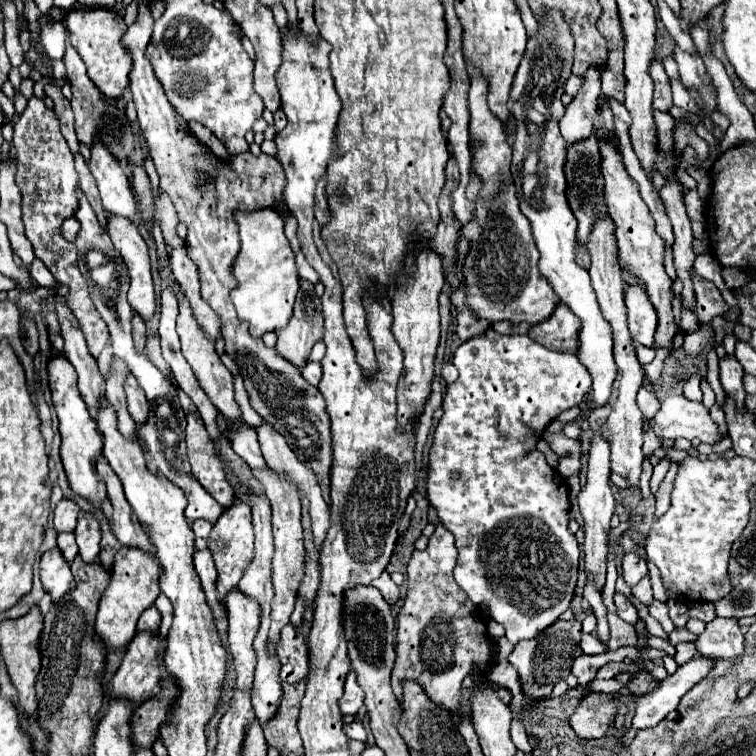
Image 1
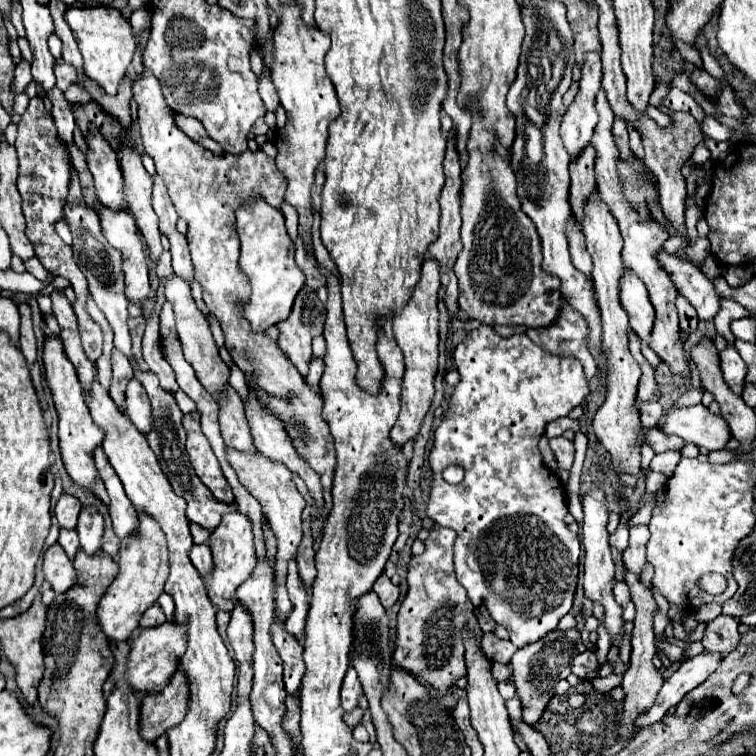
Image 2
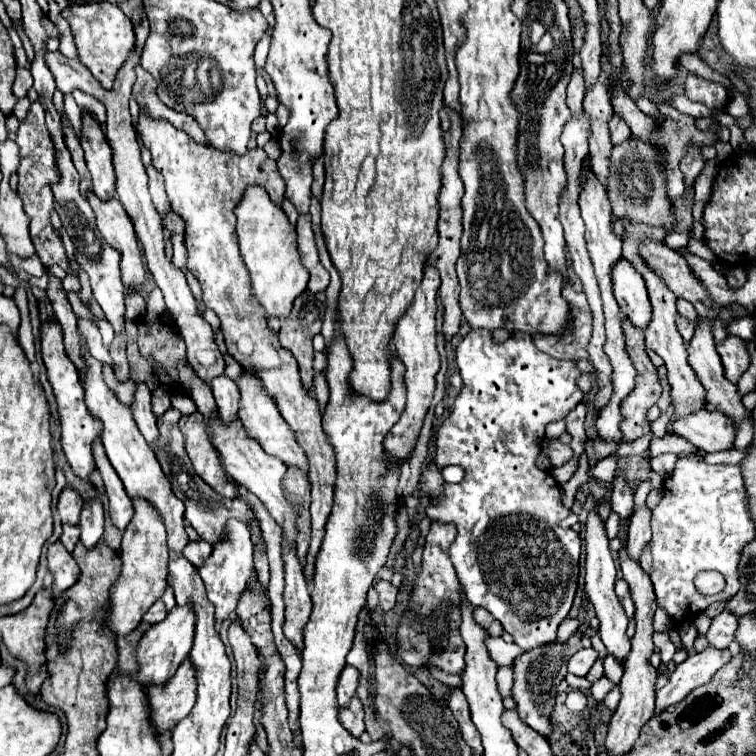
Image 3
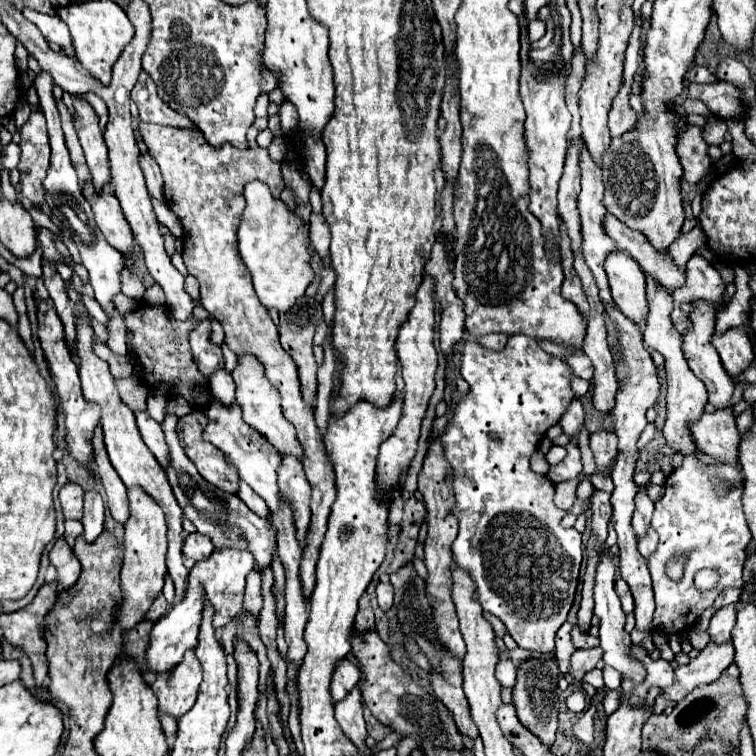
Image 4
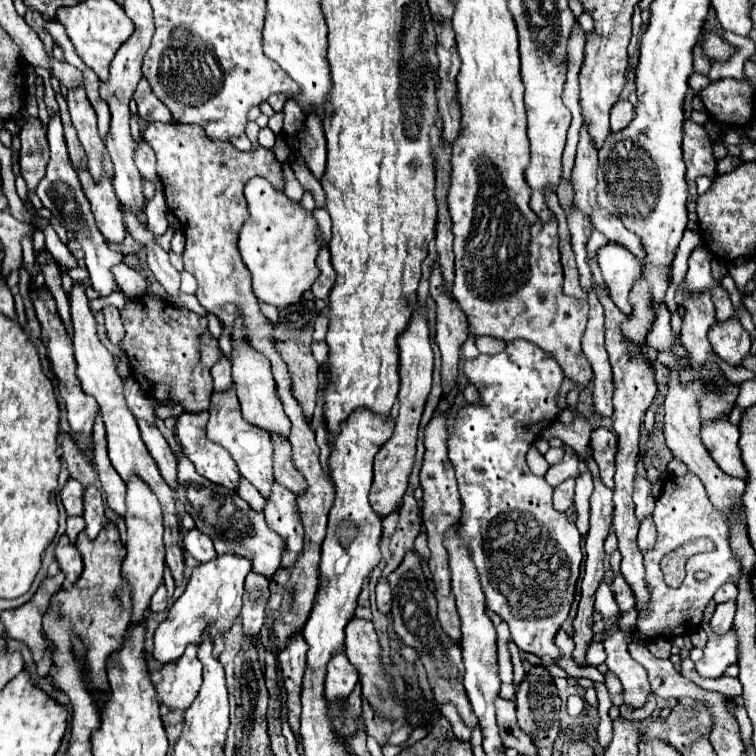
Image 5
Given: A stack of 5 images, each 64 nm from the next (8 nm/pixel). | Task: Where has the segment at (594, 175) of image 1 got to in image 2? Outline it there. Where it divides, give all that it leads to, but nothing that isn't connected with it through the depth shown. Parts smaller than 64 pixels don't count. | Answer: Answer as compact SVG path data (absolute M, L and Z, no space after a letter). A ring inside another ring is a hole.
M586 146L584 152L578 156L576 162L570 164L570 206L574 210L574 216L578 222L584 220L584 200L596 190L596 180L594 180L594 158L596 152L592 146Z

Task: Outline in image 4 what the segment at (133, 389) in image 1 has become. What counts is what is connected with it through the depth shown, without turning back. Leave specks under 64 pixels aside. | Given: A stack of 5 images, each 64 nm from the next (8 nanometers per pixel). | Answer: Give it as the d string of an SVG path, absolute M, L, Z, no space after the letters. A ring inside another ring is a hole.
M136 412L136 422L140 428L140 434L150 448L150 452L156 456L160 466L166 470L166 464L170 464L170 450L164 440L164 432L156 420L150 418L148 412Z

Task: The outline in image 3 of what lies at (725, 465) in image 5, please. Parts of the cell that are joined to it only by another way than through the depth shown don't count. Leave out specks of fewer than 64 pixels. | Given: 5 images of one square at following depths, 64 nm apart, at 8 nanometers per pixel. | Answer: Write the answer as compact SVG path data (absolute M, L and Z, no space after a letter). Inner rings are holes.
M706 408L676 420L674 432L704 452L732 450L736 436L734 422L722 416L722 412L708 412Z

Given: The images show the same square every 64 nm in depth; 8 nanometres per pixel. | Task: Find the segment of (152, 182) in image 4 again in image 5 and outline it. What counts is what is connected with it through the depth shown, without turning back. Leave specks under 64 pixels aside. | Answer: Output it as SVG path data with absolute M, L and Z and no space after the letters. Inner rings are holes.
M136 142L136 148L134 148L134 162L136 166L148 180L156 180L156 156L154 156L154 150L144 142Z

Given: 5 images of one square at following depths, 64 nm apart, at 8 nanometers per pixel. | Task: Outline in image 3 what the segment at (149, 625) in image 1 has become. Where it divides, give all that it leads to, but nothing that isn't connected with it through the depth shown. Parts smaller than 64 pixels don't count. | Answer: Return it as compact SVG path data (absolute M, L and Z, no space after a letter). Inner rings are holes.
M156 600L156 602L150 606L150 610L144 614L142 622L146 622L146 624L156 624L156 622L162 622L162 620L166 618L166 614L168 614L168 610L166 610L164 602L162 602L162 600Z

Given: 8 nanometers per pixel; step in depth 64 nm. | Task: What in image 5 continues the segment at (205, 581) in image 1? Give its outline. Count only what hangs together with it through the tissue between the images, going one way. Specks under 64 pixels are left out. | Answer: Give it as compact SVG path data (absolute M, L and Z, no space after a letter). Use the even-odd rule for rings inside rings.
M198 528L188 530L184 538L184 546L186 546L186 552L194 556L198 562L208 562L208 560L214 560L214 556L218 556L210 536L202 534Z

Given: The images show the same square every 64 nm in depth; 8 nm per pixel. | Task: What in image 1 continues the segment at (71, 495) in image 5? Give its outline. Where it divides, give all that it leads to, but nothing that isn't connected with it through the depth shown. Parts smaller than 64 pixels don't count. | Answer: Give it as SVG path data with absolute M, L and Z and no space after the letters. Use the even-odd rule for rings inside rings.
M62 498L54 508L54 526L58 532L74 532L78 520L78 504L74 500Z

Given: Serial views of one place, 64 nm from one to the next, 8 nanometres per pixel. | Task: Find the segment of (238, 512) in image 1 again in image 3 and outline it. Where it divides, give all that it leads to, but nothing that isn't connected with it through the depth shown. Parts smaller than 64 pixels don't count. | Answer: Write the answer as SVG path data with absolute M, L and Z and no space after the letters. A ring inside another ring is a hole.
M232 518L232 520L228 520L226 528L228 528L228 540L214 544L210 560L206 560L206 564L202 564L202 568L198 568L198 574L204 580L204 586L208 592L208 600L216 608L218 620L226 620L228 616L234 614L234 610L238 606L238 596L242 596L248 580L254 576L254 556L252 556L254 546L250 540L248 526L242 524L240 520Z

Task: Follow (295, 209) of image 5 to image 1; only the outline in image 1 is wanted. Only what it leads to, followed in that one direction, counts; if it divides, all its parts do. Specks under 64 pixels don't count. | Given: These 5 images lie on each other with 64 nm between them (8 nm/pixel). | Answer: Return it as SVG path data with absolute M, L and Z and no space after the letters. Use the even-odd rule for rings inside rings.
M272 208L236 212L242 248L234 264L238 288L232 290L232 302L238 318L250 324L250 334L260 338L268 330L284 328L292 316L294 298L300 290L300 276L294 264L294 252L284 236L284 218Z

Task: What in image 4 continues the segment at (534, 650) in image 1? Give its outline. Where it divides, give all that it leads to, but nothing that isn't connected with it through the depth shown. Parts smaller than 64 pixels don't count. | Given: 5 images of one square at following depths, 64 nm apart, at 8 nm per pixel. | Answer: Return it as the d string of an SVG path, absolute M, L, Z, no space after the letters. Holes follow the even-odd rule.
M576 626L572 628L572 642L574 642L576 648L592 648L592 646L598 646L598 638L594 638L590 634L584 634L584 632L578 632ZM532 658L522 664L518 670L516 686L514 686L514 706L518 712L518 720L546 746L550 748L556 738L556 728L558 728L558 710L560 710L560 700L556 694L558 688L558 678L560 670L556 668L554 660L542 660L542 658Z

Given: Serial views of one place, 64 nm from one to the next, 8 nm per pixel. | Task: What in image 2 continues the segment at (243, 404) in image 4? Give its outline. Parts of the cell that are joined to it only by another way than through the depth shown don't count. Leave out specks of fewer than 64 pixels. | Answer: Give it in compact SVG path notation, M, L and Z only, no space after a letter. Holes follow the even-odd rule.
M252 392L244 402L244 412L250 424L250 432L254 436L256 448L270 460L278 460L286 464L290 472L298 474L306 482L312 498L318 502L318 506L322 506L320 476L316 476L316 472L306 464L306 460L298 456L294 446L290 444L290 438L286 436L286 430L282 428L282 420L278 420L272 412L266 412L266 408L258 404L258 396L254 396Z

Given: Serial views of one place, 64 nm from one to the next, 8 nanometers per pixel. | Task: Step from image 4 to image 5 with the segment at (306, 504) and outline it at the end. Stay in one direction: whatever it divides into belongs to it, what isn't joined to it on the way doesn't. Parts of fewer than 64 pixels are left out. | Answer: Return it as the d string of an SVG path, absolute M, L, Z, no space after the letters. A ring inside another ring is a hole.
M270 436L272 444L274 444L274 478L290 488L294 494L302 492L306 488L306 480L298 474L298 470L292 464L290 458L290 444L286 440L274 440L274 436Z

